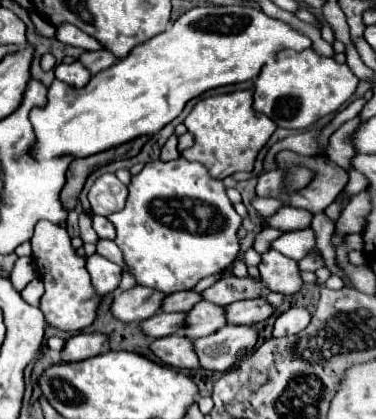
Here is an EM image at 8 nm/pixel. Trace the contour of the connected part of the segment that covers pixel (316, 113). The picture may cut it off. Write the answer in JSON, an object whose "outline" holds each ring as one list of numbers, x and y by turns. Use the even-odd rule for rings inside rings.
{"outline":[[283,50,275,64,261,70,255,80,253,108,269,116,281,128,309,128,325,114,335,112,349,96,355,94,359,78,347,64,337,64,333,58,319,56,315,50]]}

